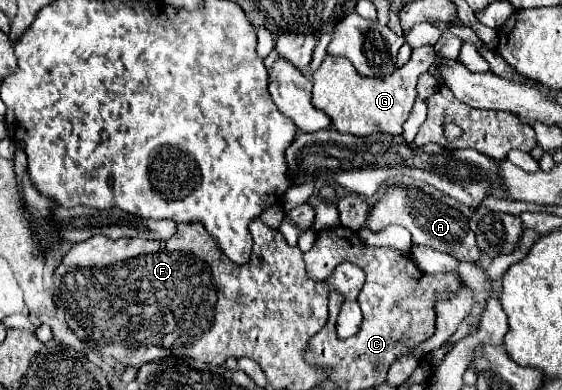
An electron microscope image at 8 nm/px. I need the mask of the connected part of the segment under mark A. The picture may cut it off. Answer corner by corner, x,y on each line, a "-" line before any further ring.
390,187
386,191
386,195
370,209
366,229
374,231
374,227
384,229
388,225
402,225
404,229
408,229
412,233
412,243
414,245
426,245
430,249
444,251
444,253
448,253
448,255
452,255
460,261
472,261
472,263
482,261
484,253
476,245
474,233
470,233
468,219
460,211
456,211
452,207
446,207
444,203
440,203
436,199
430,199
422,191

